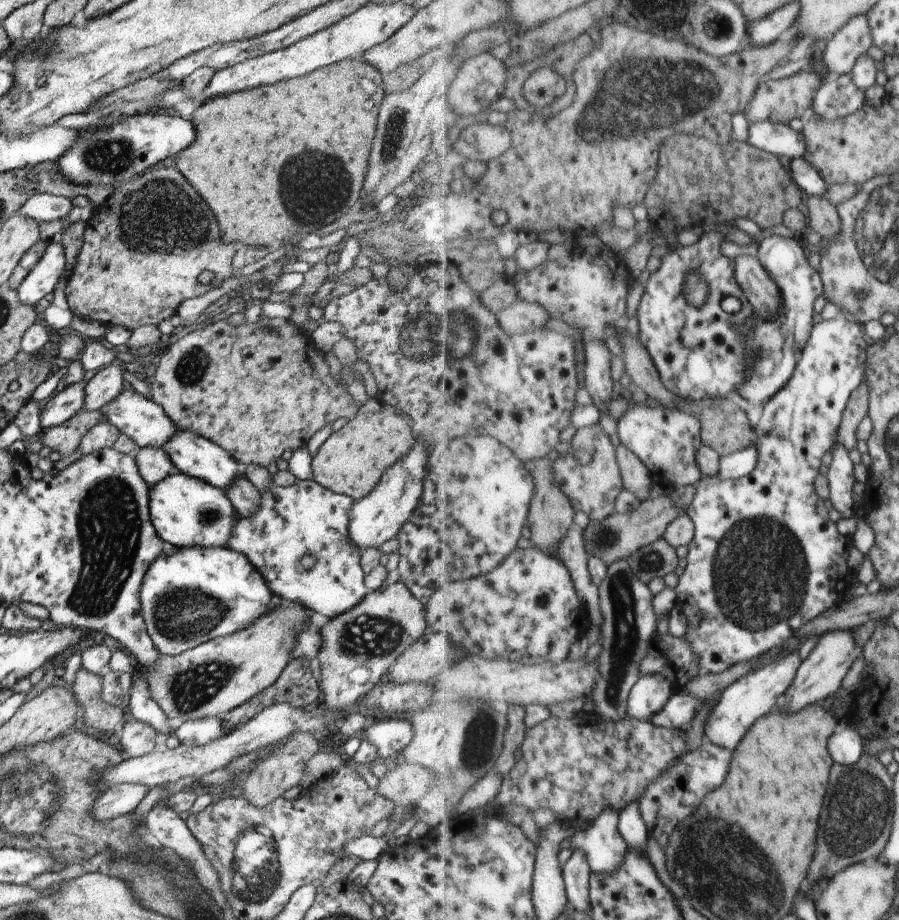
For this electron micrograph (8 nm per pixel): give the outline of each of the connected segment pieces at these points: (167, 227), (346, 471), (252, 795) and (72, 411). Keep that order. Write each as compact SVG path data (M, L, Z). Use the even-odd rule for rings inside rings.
M162 164L154 165L140 175L132 177L125 183L118 184L114 187L113 193L97 208L92 216L85 222L86 228L84 229L84 242L80 249L76 266L73 268L70 278L66 282L65 297L67 305L74 315L79 317L86 317L107 326L124 326L124 328L135 328L144 325L157 326L169 316L177 314L178 305L188 299L193 299L212 289L219 287L226 279L237 274L233 268L233 256L237 251L238 242L225 243L223 241L220 230L218 230L218 222L212 214L212 210L208 208L208 204L204 202L204 198L188 184L188 180L179 170L174 168L166 168ZM203 270L211 270L214 272L214 278L208 285L204 285L198 281L198 276Z
M376 404L367 408L365 414L356 414L341 426L340 430L332 433L311 458L313 479L329 488L332 492L351 496L355 501L364 498L379 483L384 470L392 466L405 455L414 444L413 428L410 421L392 406Z
M294 733L286 740L275 746L271 746L261 758L251 766L251 771L245 774L242 787L243 794L248 802L256 808L265 807L278 797L282 797L284 792L292 786L301 784L301 780L306 776L307 762L320 750L320 744L312 733Z
M89 376L74 384L59 387L54 394L43 402L40 413L42 430L66 422L84 408L85 386L88 379Z

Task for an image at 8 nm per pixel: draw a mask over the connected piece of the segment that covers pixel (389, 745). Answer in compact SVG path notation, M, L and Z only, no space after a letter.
M387 718L375 721L359 734L368 739L376 748L379 760L385 760L404 750L413 737L413 726L402 718Z

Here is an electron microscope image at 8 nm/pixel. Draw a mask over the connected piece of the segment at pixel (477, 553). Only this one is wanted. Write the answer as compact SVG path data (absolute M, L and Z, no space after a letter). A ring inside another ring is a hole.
M480 433L480 436L435 443L423 485L419 506L397 534L400 559L395 579L402 581L418 600L425 602L440 584L488 574L518 549L524 528L529 526L537 484L527 463L508 445L496 440L495 436Z

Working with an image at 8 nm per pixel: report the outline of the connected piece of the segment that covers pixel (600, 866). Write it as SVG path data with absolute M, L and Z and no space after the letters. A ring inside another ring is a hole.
M608 807L591 829L578 830L570 839L571 849L586 851L594 872L602 874L617 871L631 851L620 830L620 811L614 807Z

